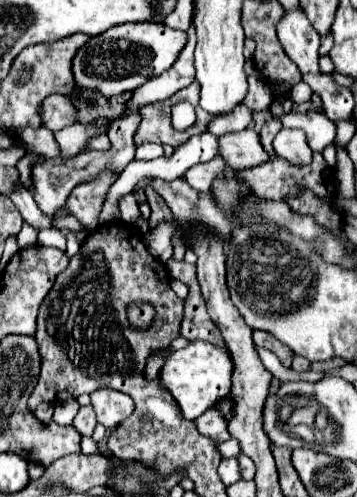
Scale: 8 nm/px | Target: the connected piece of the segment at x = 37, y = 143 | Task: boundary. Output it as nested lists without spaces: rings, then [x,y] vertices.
[[[36,128],[36,130],[22,130],[16,134],[24,146],[30,150],[30,152],[36,152],[36,154],[42,154],[42,156],[48,158],[58,158],[60,156],[60,148],[54,138],[54,134],[48,130],[48,128]]]

